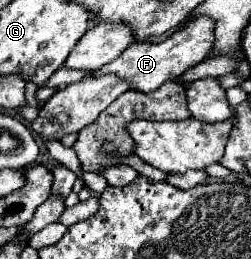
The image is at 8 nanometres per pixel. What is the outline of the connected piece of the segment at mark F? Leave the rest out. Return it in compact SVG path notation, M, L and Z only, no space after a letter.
M209 17L193 19L191 23L187 23L181 31L177 31L175 35L165 39L163 43L135 43L135 45L129 45L117 59L113 59L105 67L97 69L89 77L115 75L123 81L129 81L133 91L153 93L161 83L165 83L167 79L179 79L187 69L191 69L193 65L197 65L199 61L203 61L209 55L209 51L213 47L213 27L215 27L213 19L209 19Z

